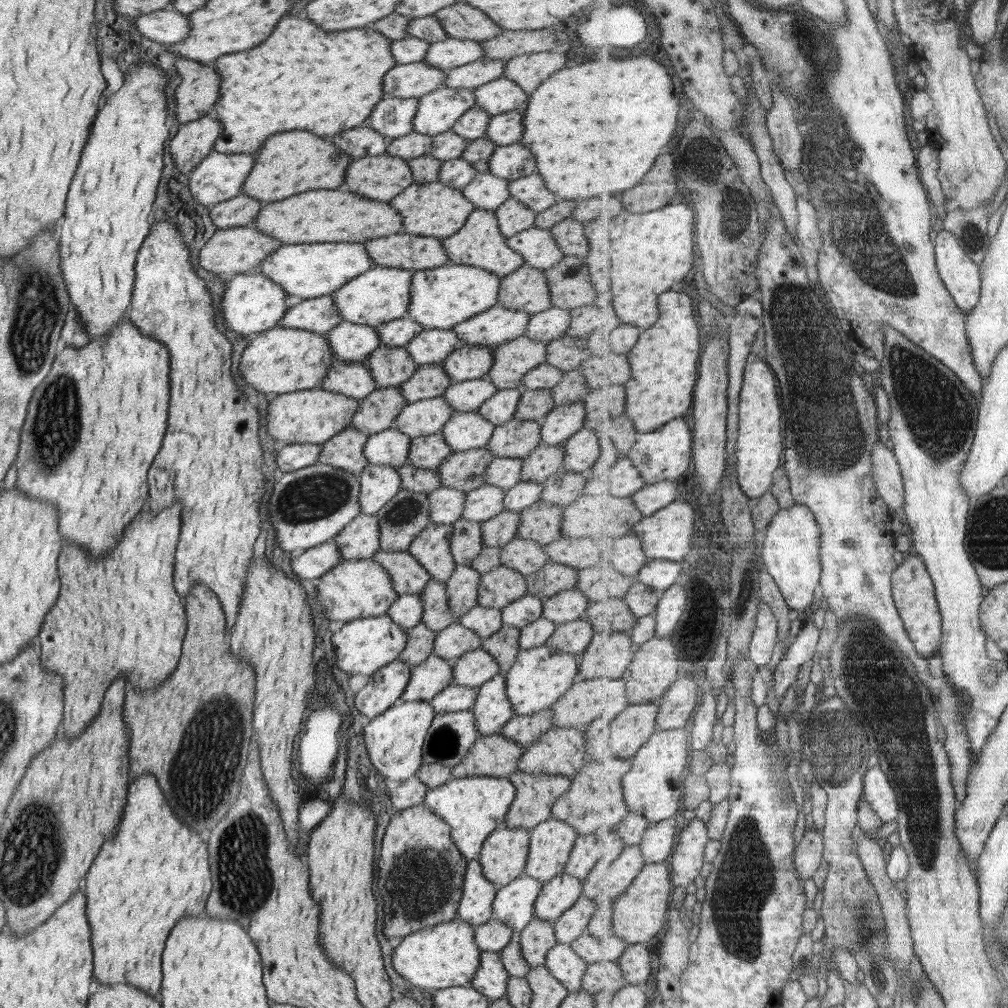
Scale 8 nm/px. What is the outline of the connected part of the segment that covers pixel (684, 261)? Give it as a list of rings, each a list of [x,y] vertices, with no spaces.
[[[675,202],[650,214],[624,210],[614,218],[593,220],[584,227],[591,246],[586,261],[597,293],[596,305],[613,306],[624,323],[652,328],[661,320],[661,294],[686,280],[696,268],[696,209]]]

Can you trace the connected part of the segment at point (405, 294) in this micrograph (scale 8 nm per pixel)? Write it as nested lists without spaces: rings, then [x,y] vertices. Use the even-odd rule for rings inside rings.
[[[374,266],[350,279],[341,288],[338,287],[331,297],[344,321],[377,327],[379,324],[407,316],[412,277],[412,270]]]

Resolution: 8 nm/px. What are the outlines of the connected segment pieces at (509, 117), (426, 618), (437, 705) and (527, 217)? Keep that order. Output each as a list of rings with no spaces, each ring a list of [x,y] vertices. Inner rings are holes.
[[[518,108],[493,116],[488,123],[485,136],[497,146],[508,146],[519,142],[523,133],[523,110]]]
[[[430,579],[420,593],[424,603],[421,622],[430,630],[437,632],[460,620],[449,609],[444,581]]]
[[[448,685],[429,700],[436,715],[472,709],[479,687]]]
[[[512,197],[493,211],[498,219],[498,228],[506,239],[529,229],[536,220],[536,212],[532,212],[525,204]]]

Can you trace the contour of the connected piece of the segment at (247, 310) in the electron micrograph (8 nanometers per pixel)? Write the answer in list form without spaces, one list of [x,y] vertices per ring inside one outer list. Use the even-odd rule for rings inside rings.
[[[248,272],[228,276],[225,286],[223,299],[220,300],[220,312],[224,312],[224,326],[228,330],[252,337],[278,326],[286,312],[285,299],[288,296],[277,282],[259,272]]]

